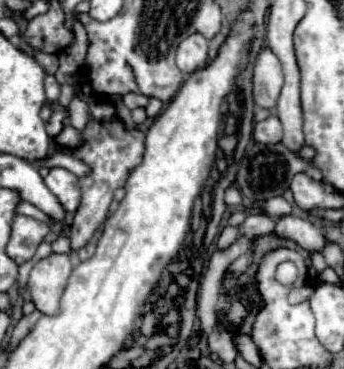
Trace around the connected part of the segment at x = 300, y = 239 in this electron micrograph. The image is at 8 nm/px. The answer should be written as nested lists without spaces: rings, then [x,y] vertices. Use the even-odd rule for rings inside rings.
[[[294,215],[278,217],[276,227],[274,227],[274,235],[280,239],[294,241],[296,245],[300,245],[306,251],[320,251],[324,247],[324,243],[328,241],[318,227],[310,225],[310,221],[304,221]]]

